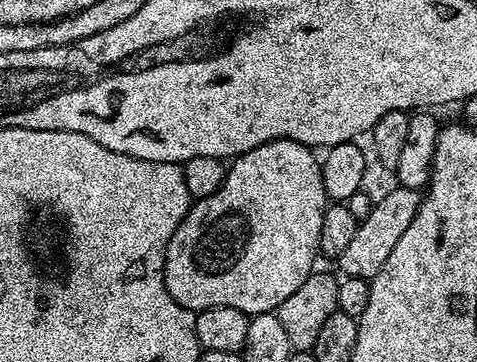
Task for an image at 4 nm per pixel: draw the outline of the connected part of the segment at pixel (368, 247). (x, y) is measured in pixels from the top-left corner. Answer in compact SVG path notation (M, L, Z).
M391 186L392 189L382 200L375 202L366 217L359 222L356 234L352 236L352 241L345 247L344 253L340 253L336 260L337 266L342 266L341 274L352 279L372 280L376 273L388 261L388 253L400 241L404 234L404 229L412 225L412 217L416 217L418 207L422 204L422 195L417 191L407 187Z

